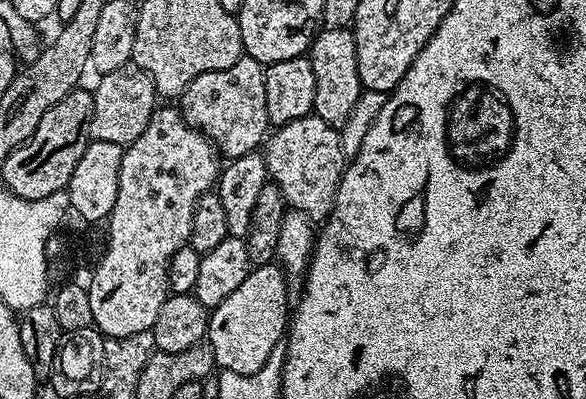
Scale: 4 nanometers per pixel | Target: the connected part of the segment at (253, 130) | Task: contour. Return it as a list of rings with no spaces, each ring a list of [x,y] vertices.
[[[243,57],[231,69],[195,77],[179,97],[179,110],[189,126],[206,135],[214,148],[230,160],[256,151],[266,142],[271,127],[266,101],[265,67],[259,61]]]

